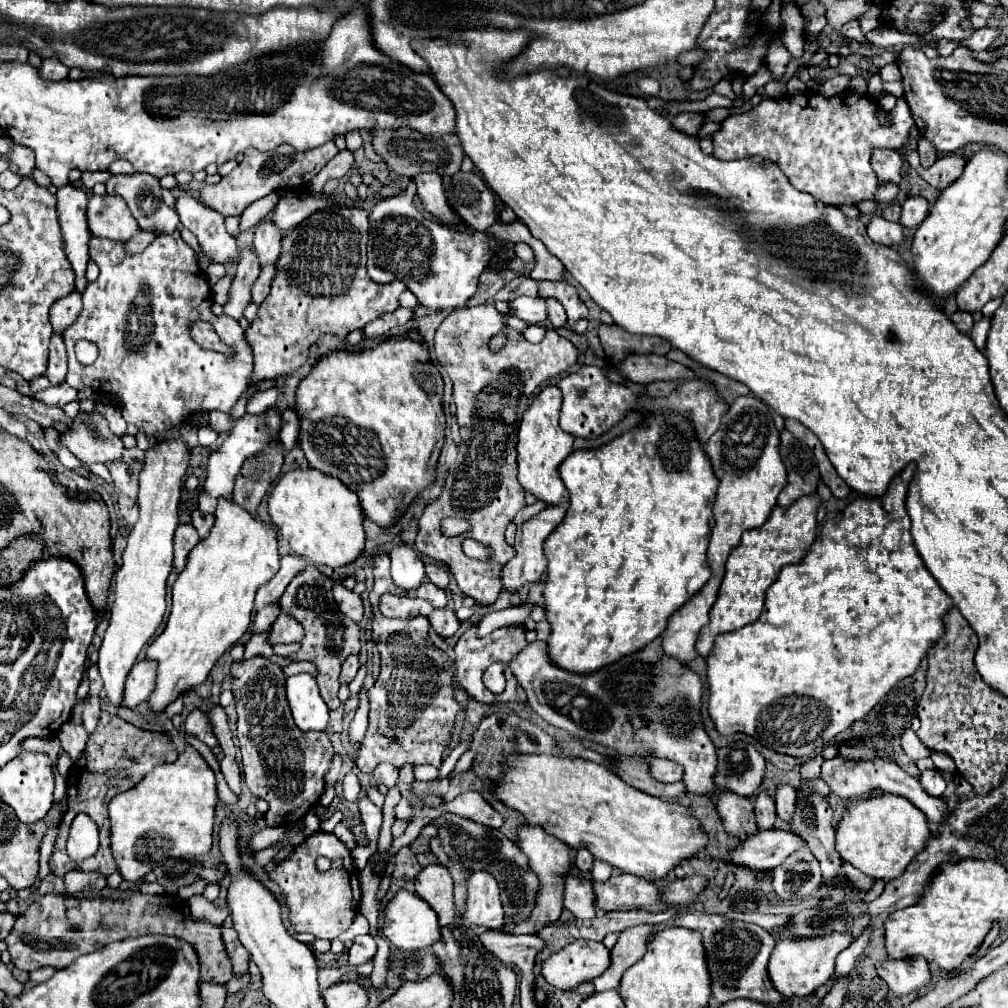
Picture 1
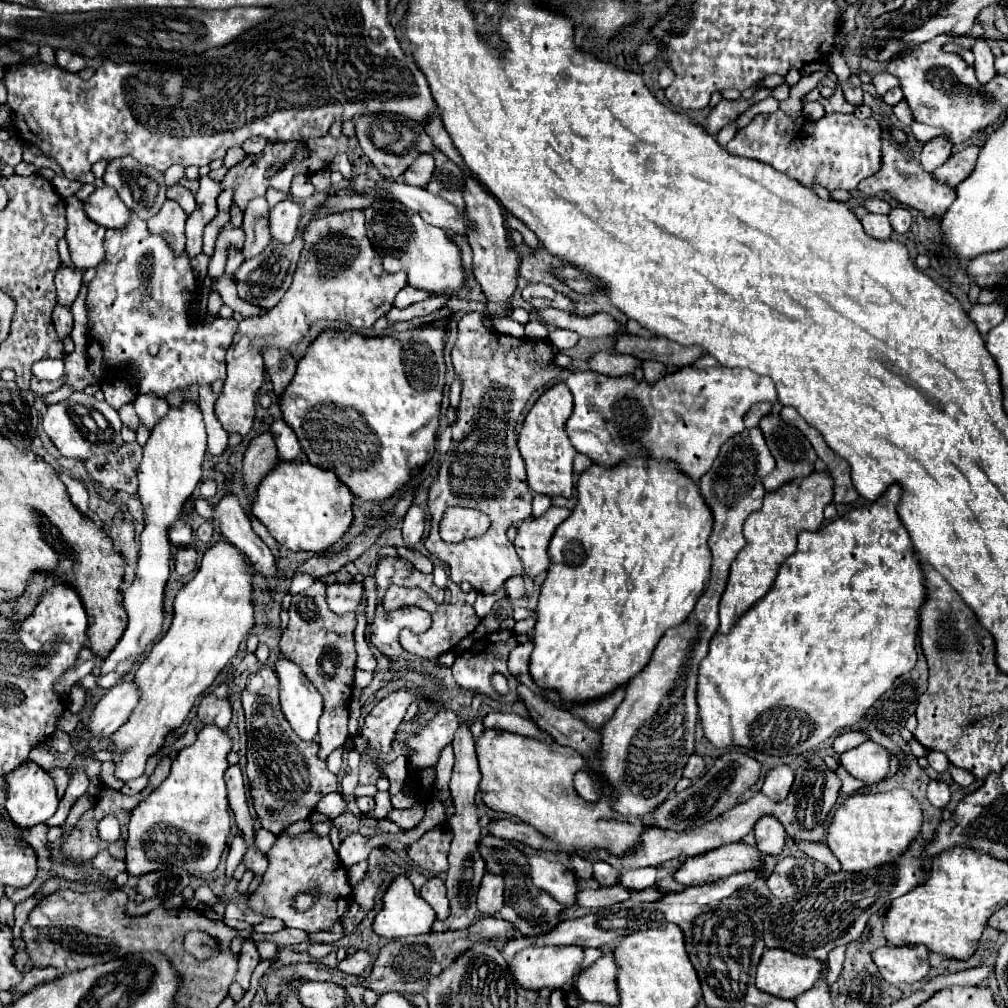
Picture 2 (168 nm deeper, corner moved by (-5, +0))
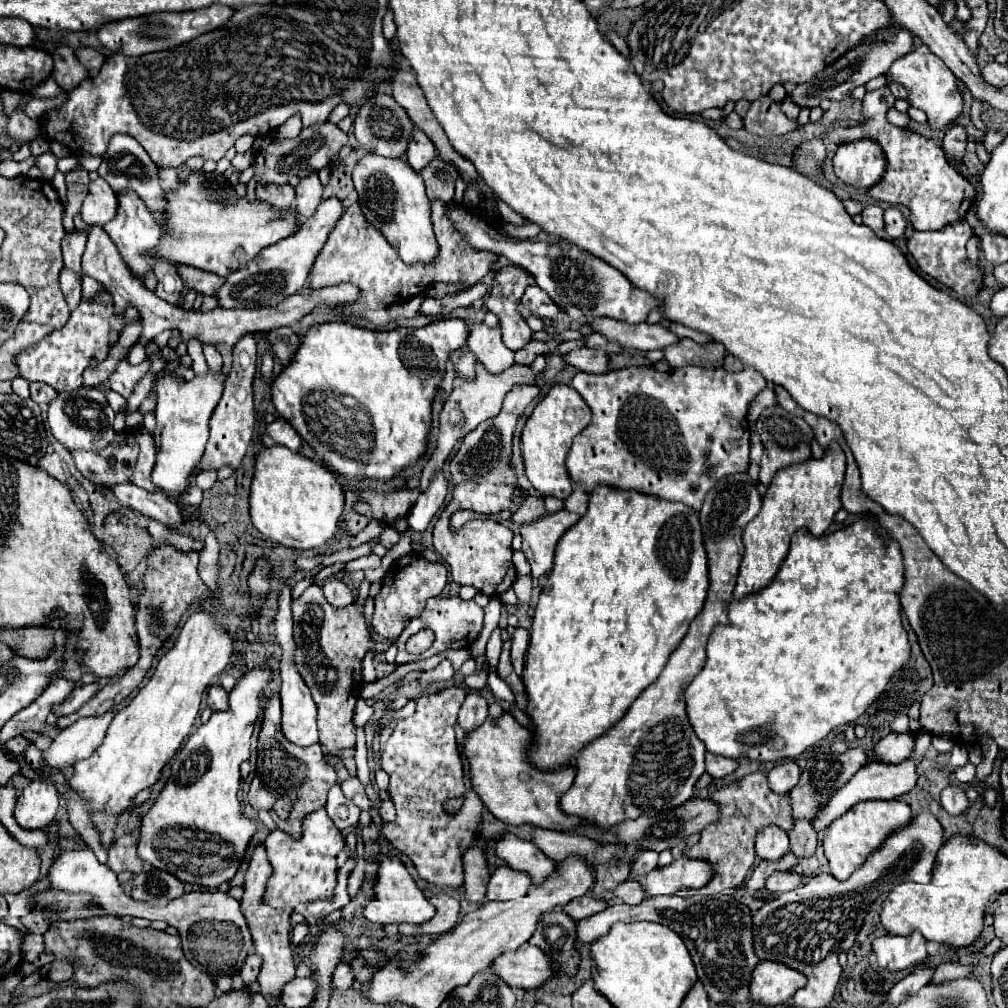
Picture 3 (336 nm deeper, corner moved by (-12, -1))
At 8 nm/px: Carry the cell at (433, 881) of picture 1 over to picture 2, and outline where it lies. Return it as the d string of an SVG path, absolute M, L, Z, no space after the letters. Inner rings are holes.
M430 878L430 880L422 886L420 896L434 908L438 920L444 920L444 918L450 914L450 906L448 906L448 898L446 898L446 886L444 886L442 880Z

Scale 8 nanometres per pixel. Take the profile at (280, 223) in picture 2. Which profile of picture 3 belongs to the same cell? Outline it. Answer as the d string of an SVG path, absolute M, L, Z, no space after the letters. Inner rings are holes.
M317 175L303 177L301 183L295 187L295 207L293 213L299 217L299 225L303 225L317 209L317 205L323 201L321 197L323 185L319 183Z

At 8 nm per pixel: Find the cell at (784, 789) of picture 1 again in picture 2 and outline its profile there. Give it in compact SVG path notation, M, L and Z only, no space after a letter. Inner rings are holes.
M784 764L776 766L764 776L764 784L762 784L760 792L772 800L782 800L784 796L788 796L792 780L794 780L794 772L788 766L784 766Z

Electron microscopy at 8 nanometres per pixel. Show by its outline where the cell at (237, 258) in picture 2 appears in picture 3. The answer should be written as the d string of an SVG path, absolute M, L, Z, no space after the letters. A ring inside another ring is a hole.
M191 173L183 187L165 197L169 205L165 209L165 221L161 221L165 225L163 241L153 253L221 277L227 277L239 265L247 265L263 247L289 237L297 229L297 219L291 211L273 211L265 201L249 203L235 195L235 189L223 175L215 173Z

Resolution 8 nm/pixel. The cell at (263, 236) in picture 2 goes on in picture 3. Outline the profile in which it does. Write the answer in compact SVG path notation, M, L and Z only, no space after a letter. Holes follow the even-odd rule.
M257 185L257 199L271 203L271 209L291 209L295 189L291 185Z

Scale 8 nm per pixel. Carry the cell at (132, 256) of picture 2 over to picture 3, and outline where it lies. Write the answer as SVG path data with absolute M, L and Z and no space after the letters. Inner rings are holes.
M131 191L119 193L119 211L117 211L113 221L103 225L103 229L107 231L111 241L117 245L123 261L127 263L127 267L131 269L131 273L137 279L145 279L149 273L153 273L151 263L153 263L155 255L151 251L159 245L163 231L161 231L161 225L157 223L157 219L147 211L143 201L135 193L131 193Z

